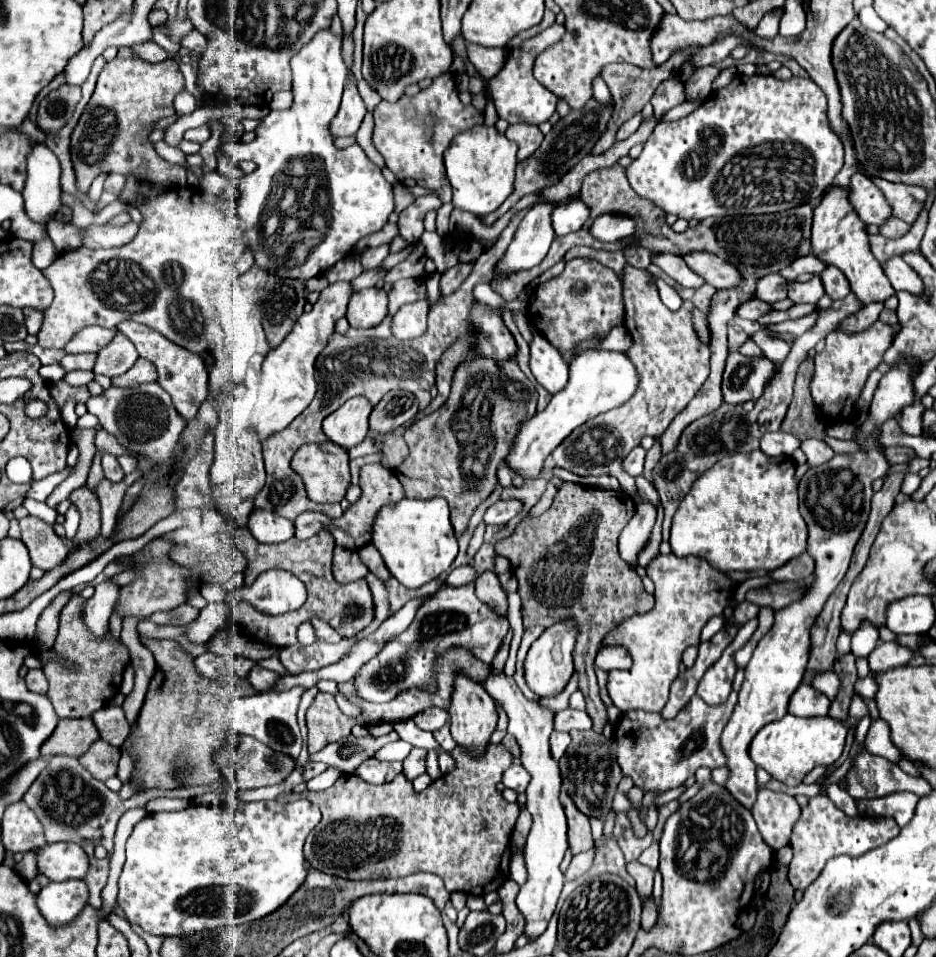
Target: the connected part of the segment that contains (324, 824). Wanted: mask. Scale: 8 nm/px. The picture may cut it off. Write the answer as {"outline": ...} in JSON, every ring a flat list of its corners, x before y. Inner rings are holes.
{"outline":[[489,743,481,757,471,755,471,751,461,746,453,749,451,755,457,761,457,769,439,777,421,793,413,791,411,781,405,779,403,773,385,785,365,783,357,779,357,775,345,773,325,791,301,795,285,793,279,795,277,801,287,803,301,797,319,805,323,817,307,837,305,857,323,873,343,879,389,879,405,877,415,871,429,871,443,879,449,893,461,891,483,897,489,891,497,891,509,879,509,837,519,815,519,805,505,801,497,789,497,783,513,759,501,743]]}

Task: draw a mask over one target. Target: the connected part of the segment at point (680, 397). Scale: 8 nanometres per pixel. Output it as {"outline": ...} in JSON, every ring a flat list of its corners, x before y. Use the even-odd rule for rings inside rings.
{"outline":[[625,265,621,273,625,299,623,325,633,337,633,347,627,351,627,355,631,355,631,361,635,363,641,377,637,393,625,405,597,415,585,425,577,427,565,439,565,443,553,451,557,467,577,475,613,475,619,479,621,489,629,495,637,493,637,485,635,479,621,469,621,459,639,445,643,435,661,435,709,377,709,347,697,339,693,329,693,305,685,301,679,311,669,311,661,303,651,277,653,275,647,269,637,269,631,265]]}

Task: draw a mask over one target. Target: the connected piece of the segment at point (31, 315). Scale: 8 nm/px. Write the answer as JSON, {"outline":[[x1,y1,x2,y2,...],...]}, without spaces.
{"outline":[[29,307,23,309,25,315,25,327,29,331,29,335,37,335,37,331,41,329,41,319,43,319,43,311,33,311]]}

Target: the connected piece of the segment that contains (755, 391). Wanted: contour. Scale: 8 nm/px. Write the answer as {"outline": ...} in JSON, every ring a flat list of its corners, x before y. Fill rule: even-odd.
{"outline":[[739,351,729,353,723,373,723,399,727,403,745,403,761,397,767,383,777,373,777,365,767,359,749,359]]}

